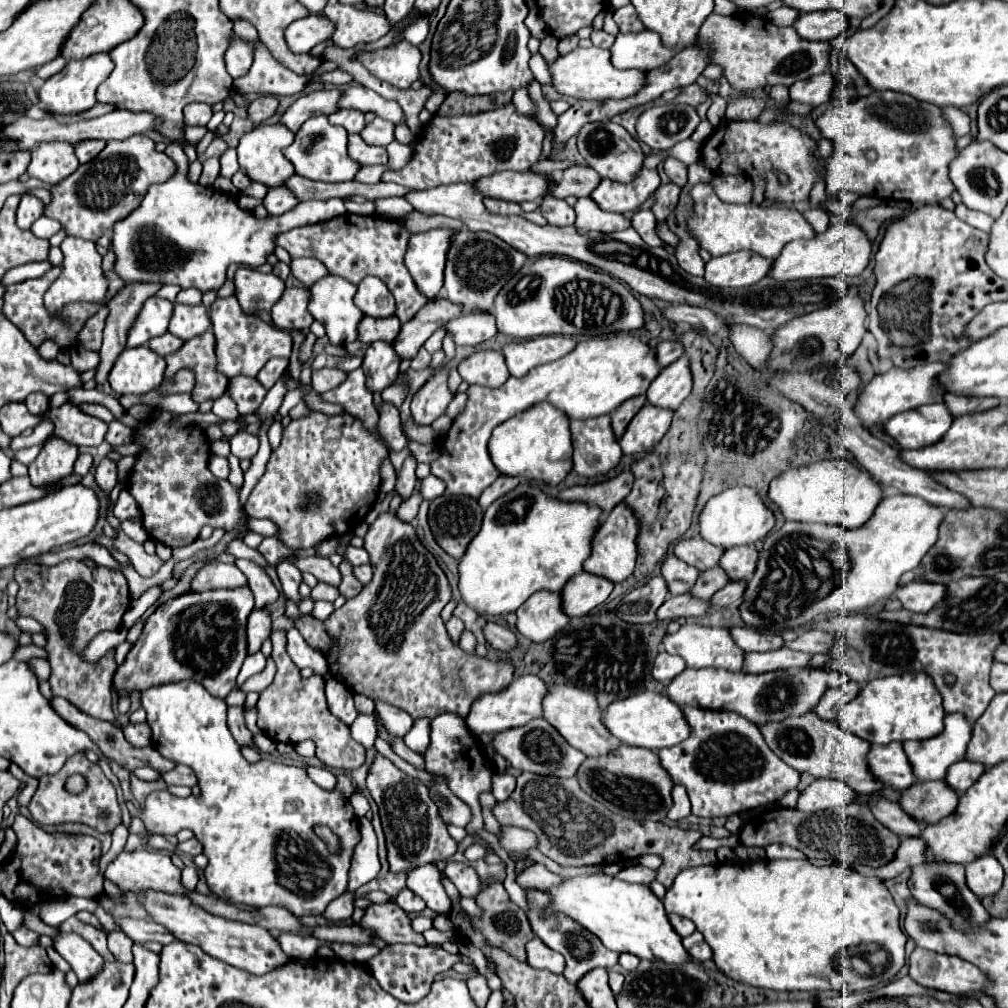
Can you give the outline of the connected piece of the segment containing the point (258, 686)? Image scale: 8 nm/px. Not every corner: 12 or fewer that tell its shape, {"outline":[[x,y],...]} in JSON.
{"outline":[[268,658],[266,670],[252,676],[240,690],[262,692],[274,678],[274,660]]}

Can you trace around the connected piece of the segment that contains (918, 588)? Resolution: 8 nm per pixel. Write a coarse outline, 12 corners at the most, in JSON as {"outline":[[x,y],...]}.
{"outline":[[914,580],[896,590],[902,608],[926,612],[944,586]]}

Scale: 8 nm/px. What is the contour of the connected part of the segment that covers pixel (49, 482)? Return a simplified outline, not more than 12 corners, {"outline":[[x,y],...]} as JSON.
{"outline":[[48,438],[28,466],[40,488],[60,488],[72,474],[78,448]]}

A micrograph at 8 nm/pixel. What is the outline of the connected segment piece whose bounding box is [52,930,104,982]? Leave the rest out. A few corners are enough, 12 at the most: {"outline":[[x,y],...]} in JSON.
{"outline":[[58,930],[52,946],[80,982],[102,970],[102,956],[78,934]]}

